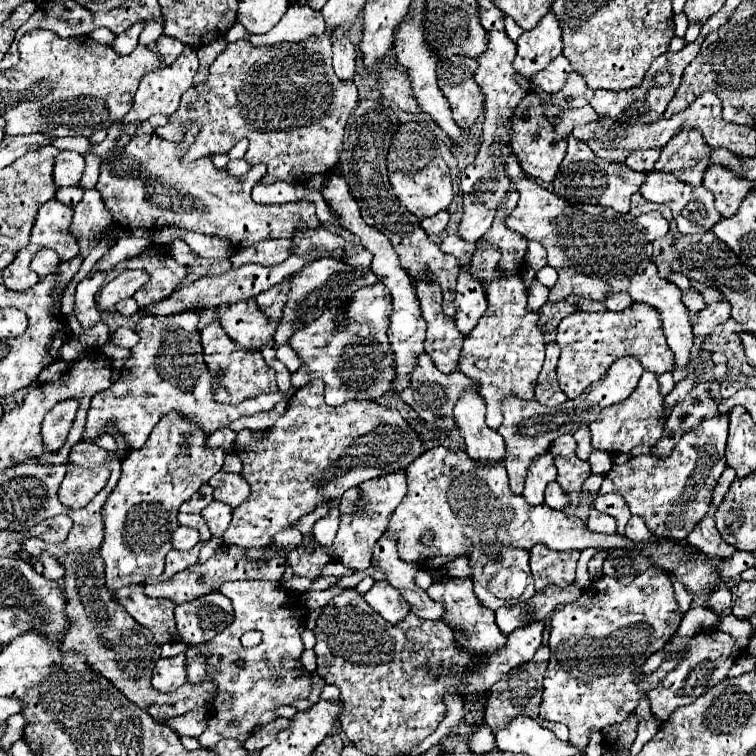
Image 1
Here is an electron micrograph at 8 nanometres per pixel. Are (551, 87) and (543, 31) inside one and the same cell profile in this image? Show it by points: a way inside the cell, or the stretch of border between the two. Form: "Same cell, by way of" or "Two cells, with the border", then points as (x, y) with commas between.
Two cells, with the border (530, 80), (539, 71), (543, 71), (553, 59), (562, 54)

